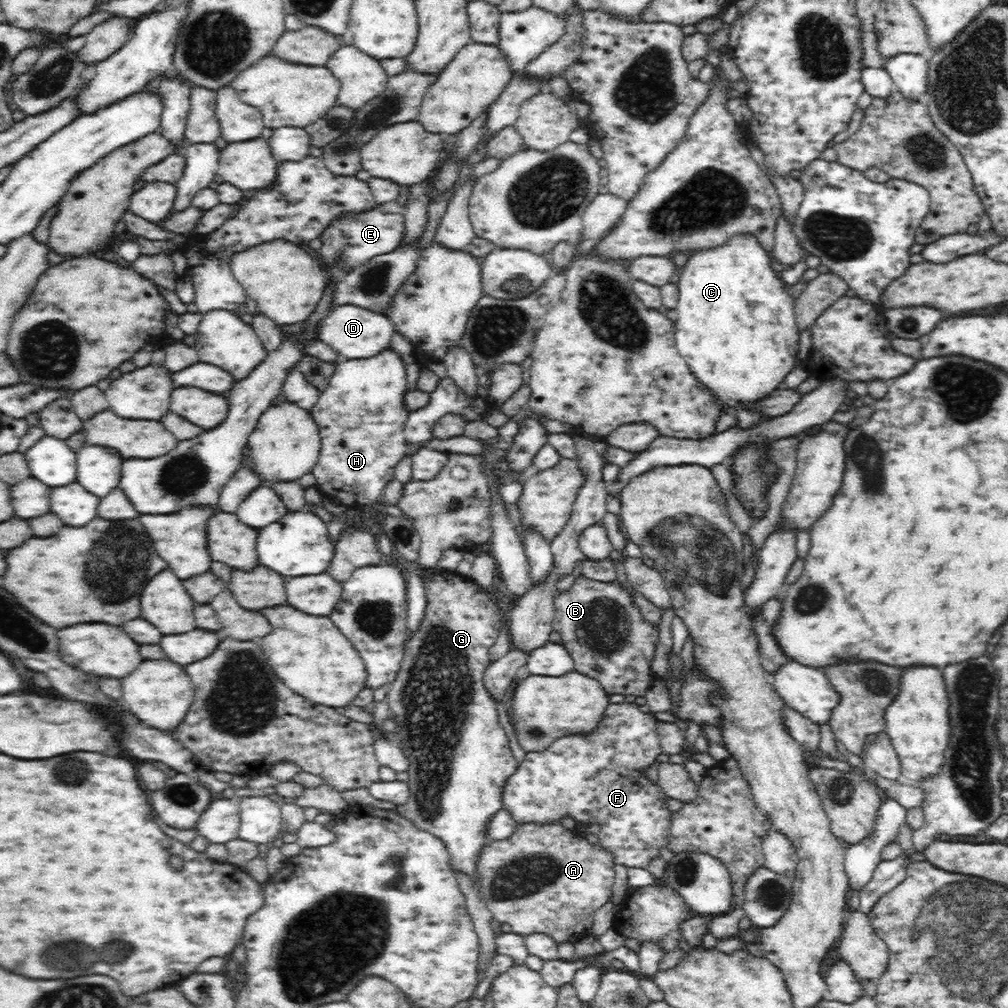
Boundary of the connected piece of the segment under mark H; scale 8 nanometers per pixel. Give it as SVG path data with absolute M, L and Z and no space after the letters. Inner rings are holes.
M390 347L367 359L349 359L336 364L330 382L318 396L318 402L309 410L321 438L318 462L311 473L317 479L316 488L324 490L323 494L328 494L328 498L340 498L344 504L372 504L380 496L383 498L385 486L395 478L396 464L409 450L403 431L409 415L402 403L406 391L404 361Z

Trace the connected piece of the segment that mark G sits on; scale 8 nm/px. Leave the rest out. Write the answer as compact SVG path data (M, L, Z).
M444 572L440 574L434 574L430 578L430 580L423 580L422 585L425 588L427 596L427 607L425 615L422 618L422 622L420 622L420 630L416 630L416 632L412 633L412 638L409 638L405 643L405 652L404 654L404 660L402 660L402 665L399 668L398 672L398 678L392 682L392 686L390 686L390 690L388 690L388 696L386 696L386 702L390 704L390 710L394 712L394 716L396 716L396 724L400 726L398 728L398 732L402 734L402 738L404 740L401 740L399 747L403 750L404 756L406 759L408 759L409 768L407 770L408 774L410 775L410 778L407 782L408 787L410 788L410 798L401 805L398 805L395 809L402 815L402 817L410 820L414 826L428 831L430 834L433 834L434 836L438 836L438 838L442 839L442 842L446 843L448 852L450 853L450 860L451 860L451 868L456 872L459 872L460 874L467 874L468 876L471 876L472 878L476 879L476 885L477 885L477 876L476 876L476 862L478 862L478 854L482 852L482 848L487 845L490 840L486 839L486 826L488 826L489 820L494 816L495 813L497 813L500 809L502 809L502 791L504 788L504 785L506 785L506 780L508 777L513 776L514 772L518 770L519 763L514 759L514 756L512 756L512 750L508 750L510 746L508 746L508 736L506 735L506 732L504 732L504 728L500 726L500 720L498 720L498 710L496 708L497 704L492 696L489 695L488 688L486 688L486 682L485 682L485 674L486 674L486 668L488 667L488 664L490 664L490 660L488 660L488 648L490 646L494 646L496 642L496 638L498 638L498 634L500 634L500 628L502 628L502 623L499 622L499 619L502 617L502 614L499 613L499 608L495 604L495 602L492 602L492 600L489 600L488 597L486 597L486 591L485 588L478 586L474 581L472 581L469 578L459 576L458 574L454 574L452 572Z

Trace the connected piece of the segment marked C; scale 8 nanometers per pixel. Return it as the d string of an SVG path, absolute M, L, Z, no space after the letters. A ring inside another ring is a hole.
M744 233L734 236L728 243L722 244L722 246L716 246L716 248L708 248L708 250L702 250L702 252L694 251L692 258L688 260L688 264L684 266L684 270L680 270L679 277L676 284L678 285L679 298L676 310L676 335L675 335L675 348L686 359L689 369L694 373L694 376L698 377L698 382L704 384L715 396L718 404L723 406L725 411L729 411L736 417L736 428L743 428L744 430L750 430L758 424L767 419L760 413L754 413L750 411L748 407L744 407L744 404L750 404L750 402L758 402L762 398L766 398L772 390L776 390L782 384L782 380L790 374L790 371L795 367L795 363L798 361L796 354L798 354L798 339L799 330L798 323L794 319L794 304L792 304L792 298L788 296L788 291L784 288L784 281L780 280L774 270L770 268L770 256L764 252L761 244L758 243L758 238L746 235Z

